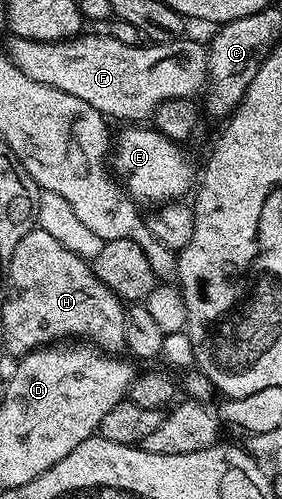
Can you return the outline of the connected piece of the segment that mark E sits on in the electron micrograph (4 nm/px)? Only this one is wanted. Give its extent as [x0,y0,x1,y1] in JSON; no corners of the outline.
[112,127,196,207]

